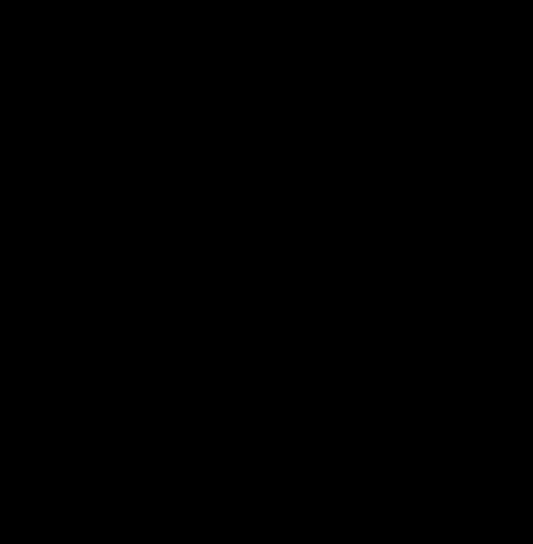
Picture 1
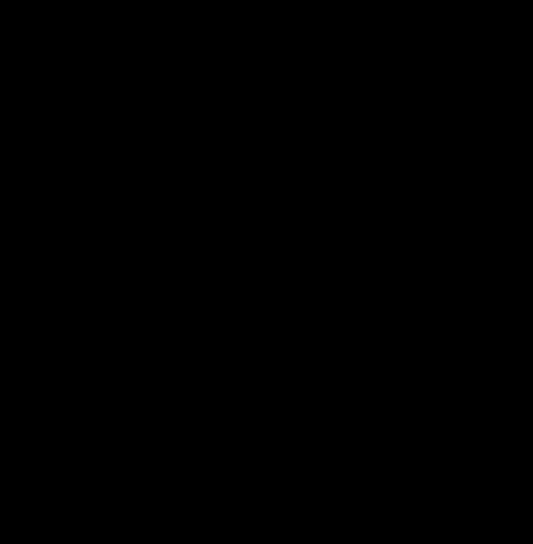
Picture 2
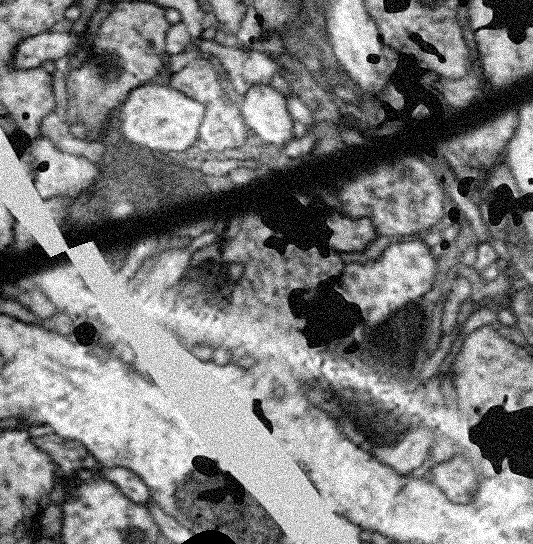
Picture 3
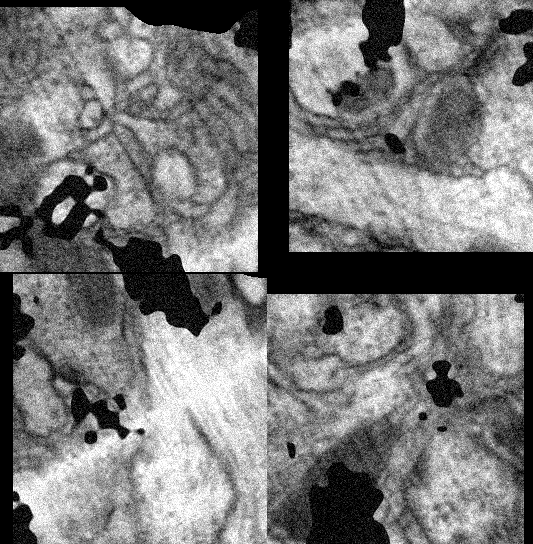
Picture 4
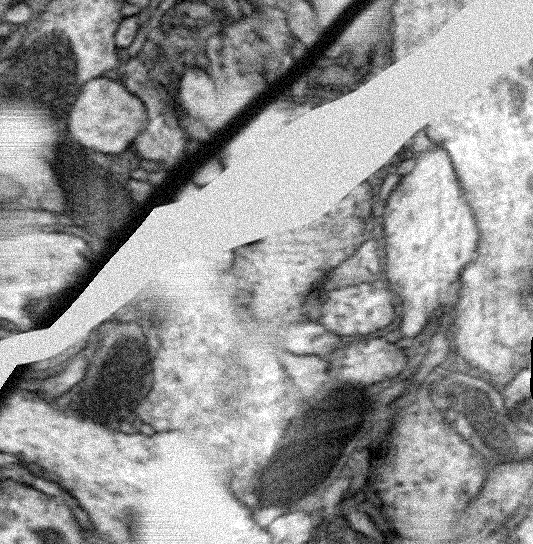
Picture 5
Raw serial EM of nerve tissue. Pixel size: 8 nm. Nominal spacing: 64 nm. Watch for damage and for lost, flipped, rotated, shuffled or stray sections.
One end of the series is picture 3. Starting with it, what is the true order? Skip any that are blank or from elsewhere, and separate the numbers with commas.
3, 4, 5

